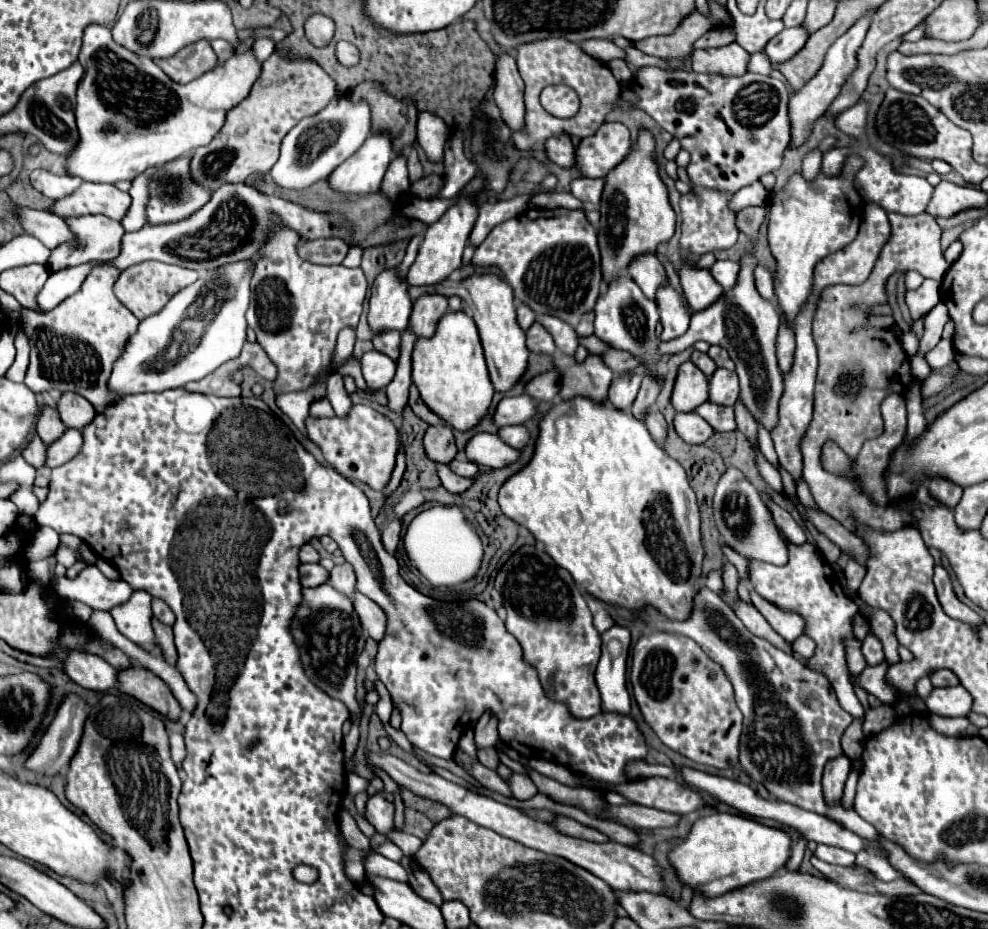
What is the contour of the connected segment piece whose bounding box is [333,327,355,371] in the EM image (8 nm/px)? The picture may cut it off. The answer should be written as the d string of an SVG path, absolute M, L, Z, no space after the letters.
M345 327L339 333L337 339L337 363L333 363L333 371L339 369L339 365L351 357L353 353L353 345L355 345L355 329L353 327Z

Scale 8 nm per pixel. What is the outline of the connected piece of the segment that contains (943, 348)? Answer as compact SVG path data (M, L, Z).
M942 339L934 349L925 355L925 359L931 367L937 369L937 367L943 367L943 365L954 361L955 353L952 341Z

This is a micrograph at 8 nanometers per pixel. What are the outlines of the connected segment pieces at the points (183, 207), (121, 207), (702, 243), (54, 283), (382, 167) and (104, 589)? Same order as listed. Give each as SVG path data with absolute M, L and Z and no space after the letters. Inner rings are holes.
M179 157L175 161L169 161L163 165L159 175L149 185L151 199L147 203L147 221L149 223L171 223L177 219L189 217L193 211L205 205L209 201L211 191L205 191L203 187L197 187L197 183L189 183L189 157Z
M83 183L73 195L55 203L53 213L59 217L101 213L111 219L121 219L131 205L129 193L107 183Z
M689 191L687 195L681 195L681 247L685 249L683 255L703 255L707 251L719 251L729 249L737 241L737 227L735 227L735 213L727 209L729 195L721 199L715 191Z
M93 261L93 263L85 263L85 265L77 265L77 267L65 267L61 271L51 271L43 291L37 297L39 307L45 309L45 311L51 311L65 297L69 297L75 291L79 291L79 287L83 285L85 277L91 273L93 265L99 265L99 263Z
M373 133L361 149L341 163L329 177L327 183L341 195L367 197L379 191L379 183L393 159L391 139L385 133Z
M87 565L75 579L65 581L61 587L61 599L77 599L91 609L111 611L117 605L123 605L133 595L133 589L125 581L107 579L95 565Z

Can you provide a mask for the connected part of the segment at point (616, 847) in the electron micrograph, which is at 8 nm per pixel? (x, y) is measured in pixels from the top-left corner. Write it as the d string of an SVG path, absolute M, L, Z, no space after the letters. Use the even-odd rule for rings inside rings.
M367 751L367 763L375 763L383 771L387 771L389 777L397 785L401 785L405 789L411 789L413 793L417 793L421 797L429 797L433 801L439 801L439 803L447 805L449 809L453 809L453 813L463 815L463 817L467 817L469 821L473 821L473 823L477 823L481 827L487 827L491 831L495 831L495 833L501 833L503 837L509 837L509 839L519 841L519 843L523 843L527 847L539 849L543 853L565 857L571 863L575 863L579 867L585 867L587 871L593 871L593 875L601 877L613 889L619 889L619 891L649 891L649 893L655 893L655 895L665 895L663 869L659 867L659 863L651 855L645 855L639 849L633 849L633 847L627 847L627 845L621 845L621 843L615 843L615 841L589 843L589 841L583 841L583 839L565 837L565 835L553 831L553 827L549 827L547 823L535 821L535 819L527 817L523 811L519 811L515 807L499 803L493 797L475 793L475 791L471 791L467 787L455 785L455 783L451 783L451 781L447 781L447 779L443 779L443 777L439 777L435 773L419 773L417 769L413 769L405 761L393 757L393 755L387 755L387 753L371 753L371 751Z

